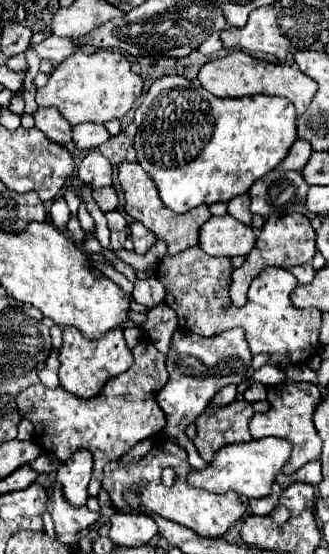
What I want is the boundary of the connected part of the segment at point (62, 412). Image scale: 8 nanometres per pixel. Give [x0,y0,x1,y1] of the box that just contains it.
[17,340,169,496]

